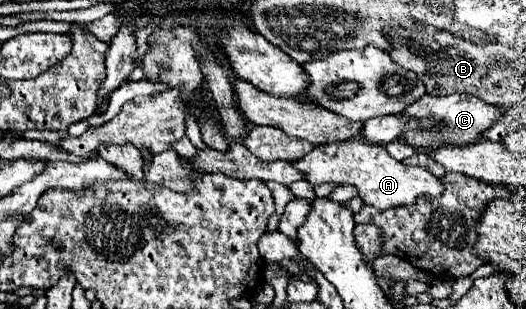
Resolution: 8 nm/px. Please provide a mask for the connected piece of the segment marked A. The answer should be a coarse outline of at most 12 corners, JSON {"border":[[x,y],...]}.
{"border":[[384,145],[314,147],[294,163],[312,185],[350,183],[366,205],[438,197],[442,177]]}

